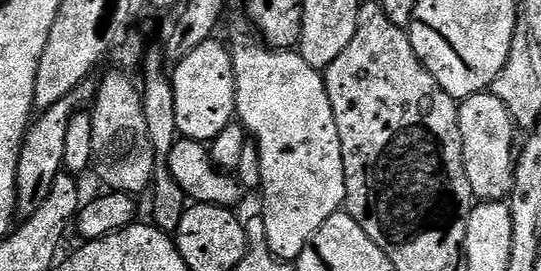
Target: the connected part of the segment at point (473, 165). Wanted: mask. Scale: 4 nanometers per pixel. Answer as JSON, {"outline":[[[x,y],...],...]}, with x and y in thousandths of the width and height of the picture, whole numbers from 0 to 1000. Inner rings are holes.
{"outline":[[[908,339],[872,347],[867,362],[850,365],[848,502],[856,517],[856,620],[863,635],[863,679],[871,679],[876,734],[891,745],[924,745],[939,734],[948,701],[948,616],[952,609],[952,539],[948,554],[948,432],[937,413],[937,384]]]}

